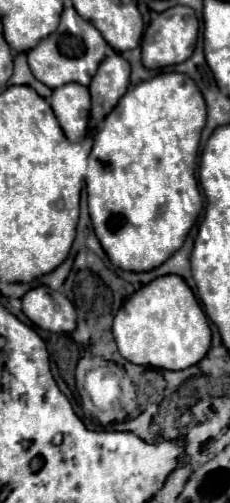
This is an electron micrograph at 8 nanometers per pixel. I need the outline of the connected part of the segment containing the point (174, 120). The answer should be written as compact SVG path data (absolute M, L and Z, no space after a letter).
M167 71L131 85L115 109L99 123L85 185L95 235L115 267L125 271L149 271L161 265L183 245L189 229L201 214L203 197L195 179L195 165L206 109L203 95L189 75Z

